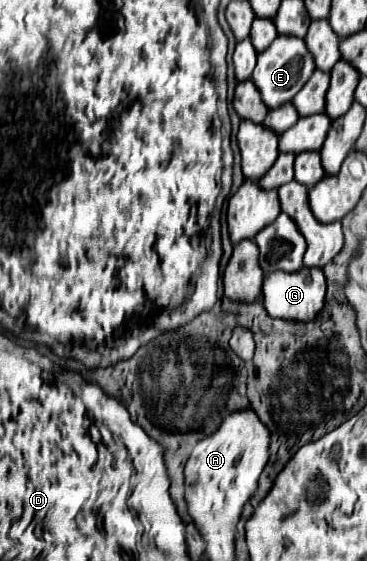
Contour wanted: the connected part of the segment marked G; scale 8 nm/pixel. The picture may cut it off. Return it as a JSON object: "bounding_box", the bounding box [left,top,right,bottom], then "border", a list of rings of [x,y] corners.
{"bounding_box":[263,269,325,323],"border":[[[301,269],[293,275],[287,275],[283,271],[275,271],[263,279],[263,305],[267,315],[275,319],[285,321],[301,321],[307,323],[317,317],[317,313],[323,309],[325,301],[325,275],[321,269]]]}

